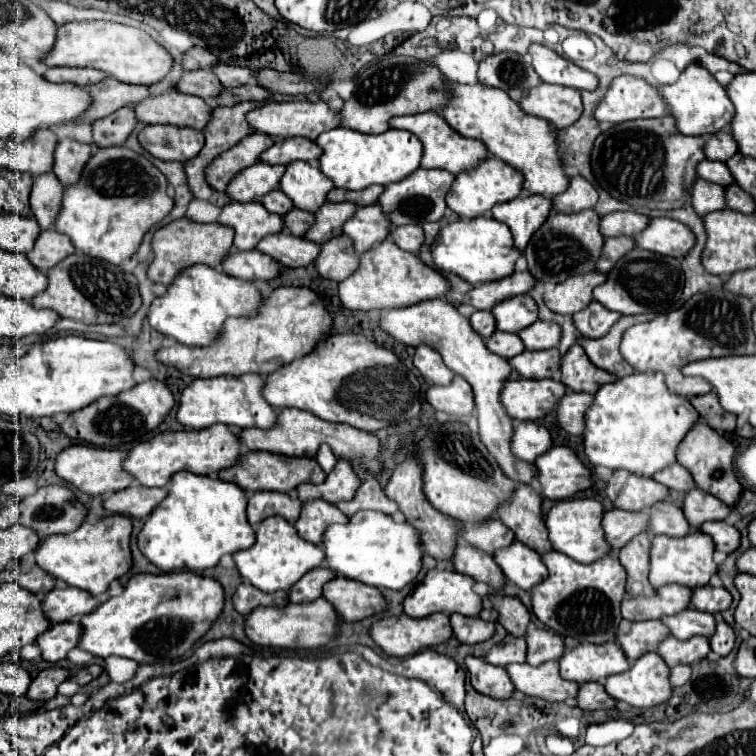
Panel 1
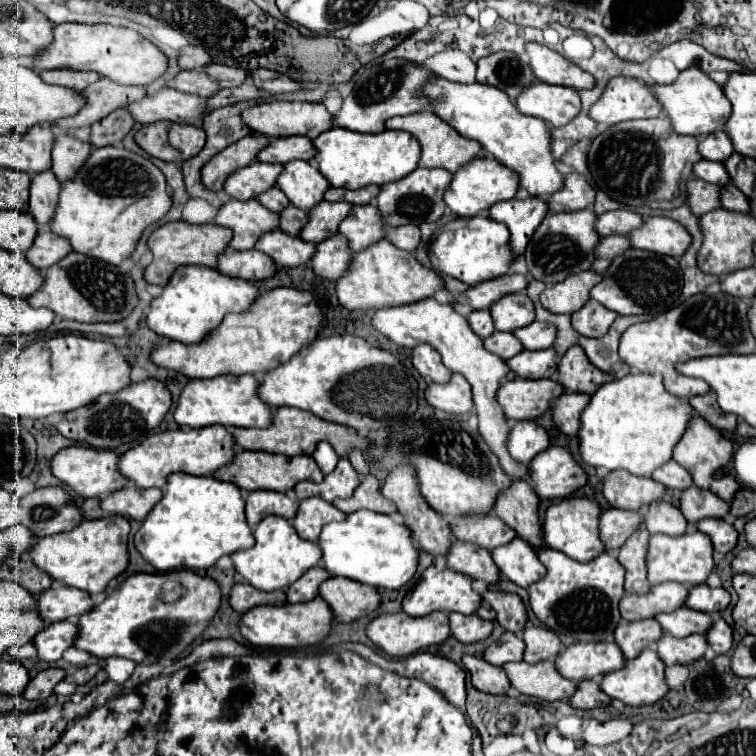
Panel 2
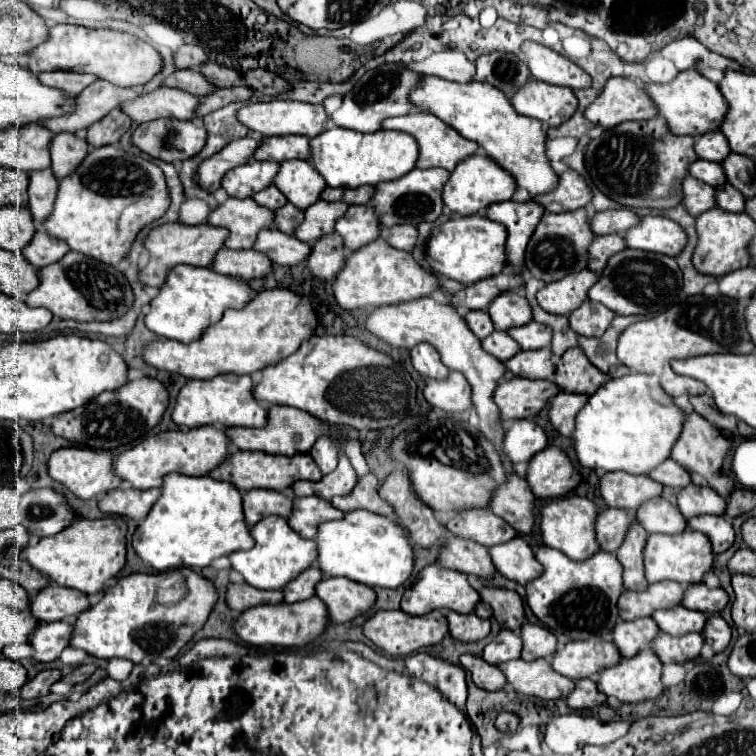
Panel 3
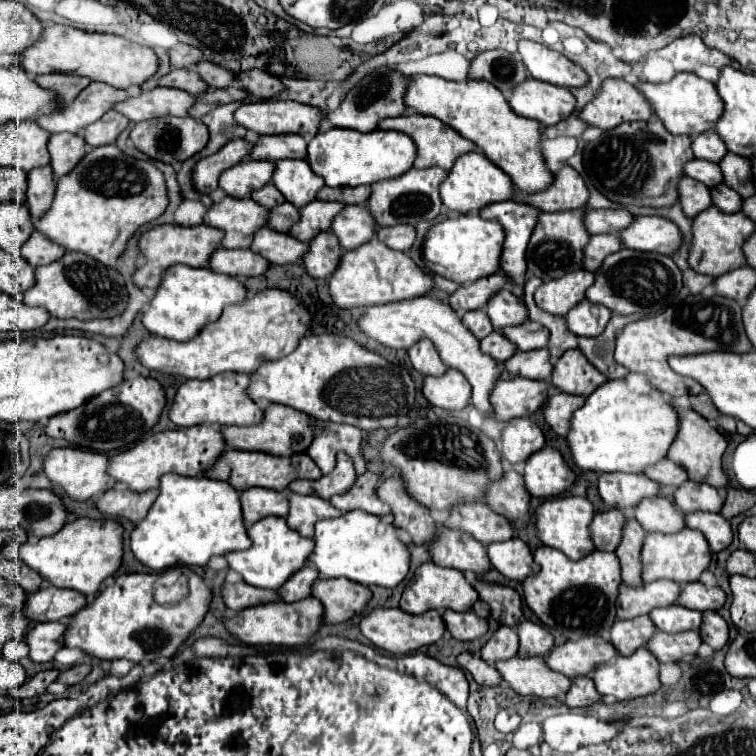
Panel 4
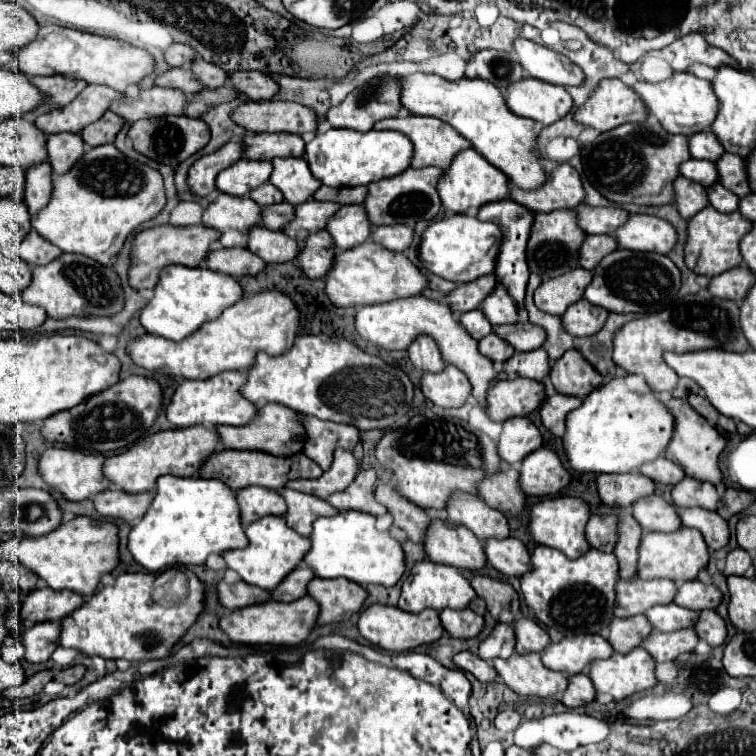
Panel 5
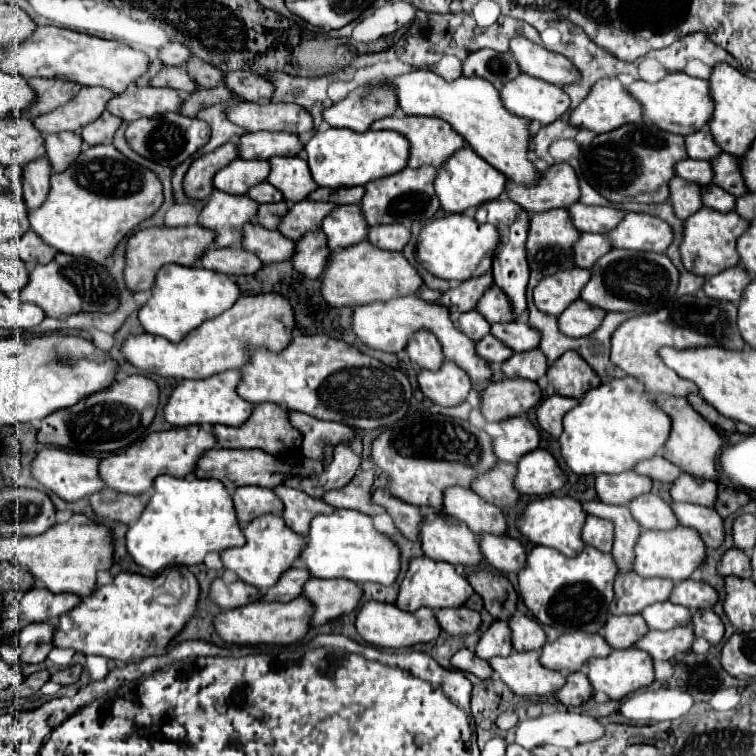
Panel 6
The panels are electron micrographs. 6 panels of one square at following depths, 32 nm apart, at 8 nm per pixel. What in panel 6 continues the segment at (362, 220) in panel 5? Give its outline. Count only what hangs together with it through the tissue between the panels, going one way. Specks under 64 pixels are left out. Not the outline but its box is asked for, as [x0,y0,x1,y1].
[322,204,368,250]

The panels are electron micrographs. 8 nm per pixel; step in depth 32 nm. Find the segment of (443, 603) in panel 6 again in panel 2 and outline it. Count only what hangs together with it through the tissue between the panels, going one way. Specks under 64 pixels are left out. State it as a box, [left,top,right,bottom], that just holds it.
[402,566,482,616]

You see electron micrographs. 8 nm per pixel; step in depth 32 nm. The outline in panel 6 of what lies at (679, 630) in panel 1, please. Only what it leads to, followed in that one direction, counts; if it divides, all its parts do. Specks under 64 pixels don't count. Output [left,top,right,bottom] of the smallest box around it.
[642,602,694,630]

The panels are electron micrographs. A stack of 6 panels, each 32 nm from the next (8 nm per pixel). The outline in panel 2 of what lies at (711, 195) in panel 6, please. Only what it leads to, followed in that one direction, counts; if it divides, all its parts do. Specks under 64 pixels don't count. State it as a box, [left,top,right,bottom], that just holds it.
[722,184,750,212]

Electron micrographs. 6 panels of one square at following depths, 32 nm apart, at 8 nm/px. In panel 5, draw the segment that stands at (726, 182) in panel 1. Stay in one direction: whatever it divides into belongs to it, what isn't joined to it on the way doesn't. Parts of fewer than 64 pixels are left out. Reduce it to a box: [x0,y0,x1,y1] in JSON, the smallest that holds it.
[680,158,718,186]

